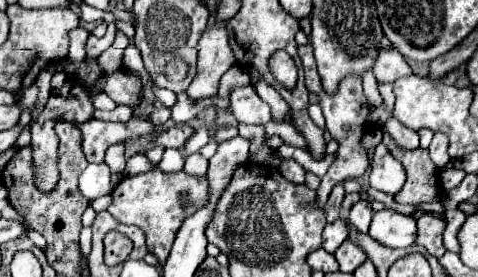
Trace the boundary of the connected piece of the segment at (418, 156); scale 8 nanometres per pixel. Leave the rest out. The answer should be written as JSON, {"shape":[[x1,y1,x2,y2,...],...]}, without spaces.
{"shape":[[389,135,383,137,383,143,391,151,391,155,397,161,401,161,401,165,405,167,405,173,407,173,407,181,405,181,403,189,395,195,397,203,417,205,417,203,425,203,425,201,443,199,443,189,439,183,439,169,429,159,427,149,415,149,415,151,401,149]]}

